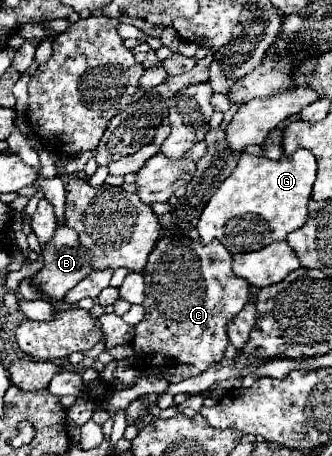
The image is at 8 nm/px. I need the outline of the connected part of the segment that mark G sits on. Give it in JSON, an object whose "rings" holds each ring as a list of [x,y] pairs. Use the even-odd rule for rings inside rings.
{"rings":[[[298,150],[280,160],[242,154],[234,172],[216,188],[204,206],[198,232],[202,244],[220,240],[228,252],[254,252],[270,242],[284,240],[292,230],[300,228],[308,218],[308,200],[316,178],[316,158],[310,150]]]}

